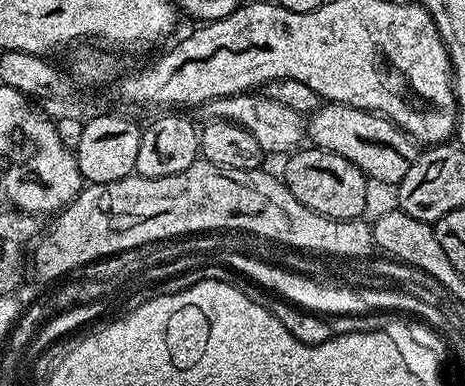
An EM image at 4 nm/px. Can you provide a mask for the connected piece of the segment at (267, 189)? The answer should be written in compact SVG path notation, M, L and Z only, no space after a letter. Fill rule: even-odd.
M197 160L186 172L178 172L178 176L133 176L85 185L78 197L59 211L35 239L30 254L30 278L32 274L34 281L52 284L71 275L68 274L71 270L79 271L110 254L120 254L147 242L196 236L201 232L245 230L286 244L296 252L324 254L333 259L364 260L373 253L372 228L367 221L322 216L294 200L283 181L266 171L222 168Z

